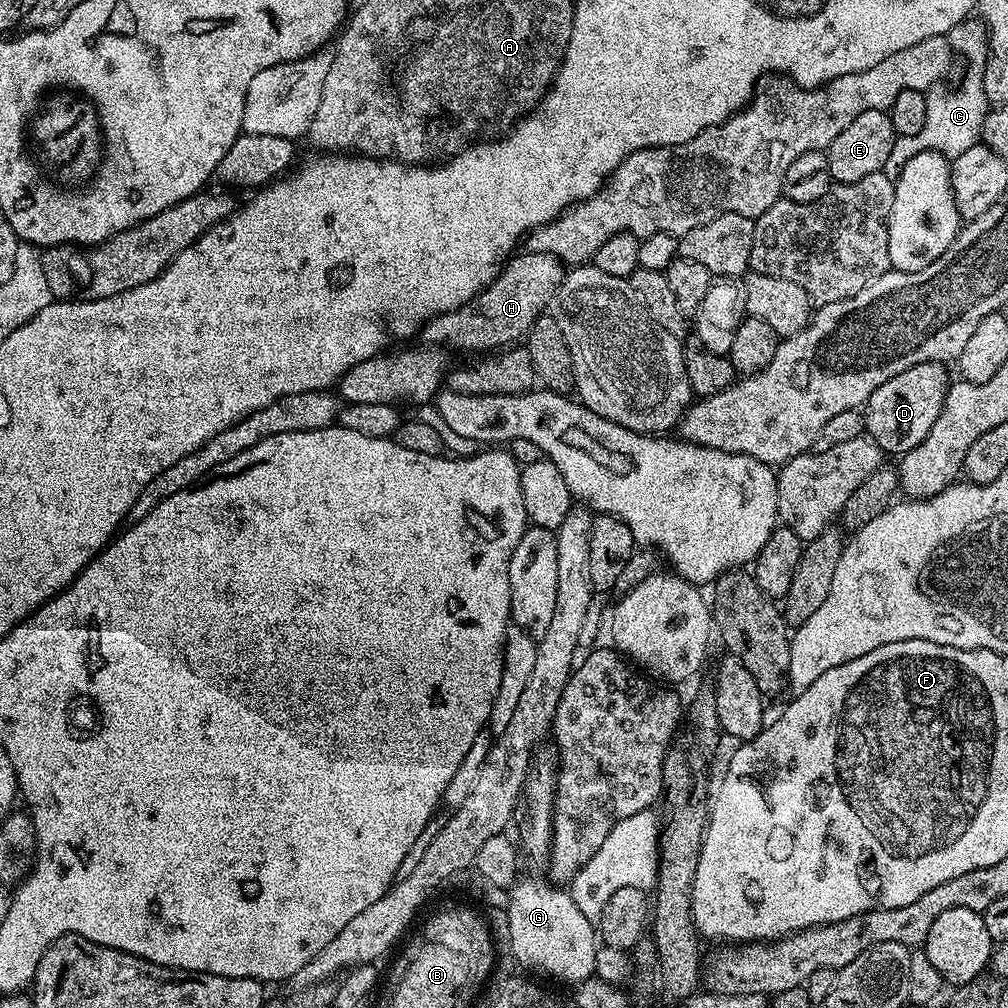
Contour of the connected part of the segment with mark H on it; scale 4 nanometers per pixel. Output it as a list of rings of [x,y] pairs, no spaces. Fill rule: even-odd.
[[[521,251],[509,259],[494,282],[488,284],[470,303],[462,305],[458,310],[438,314],[433,320],[427,320],[422,329],[423,343],[428,346],[453,344],[456,348],[480,352],[523,341],[536,319],[545,315],[562,286],[565,275],[566,265],[557,256],[545,252]]]

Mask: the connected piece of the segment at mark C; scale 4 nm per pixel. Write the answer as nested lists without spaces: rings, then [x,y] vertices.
[[[971,16],[952,27],[947,38],[953,53],[968,60],[968,75],[962,80],[962,88],[952,90],[944,88],[945,86],[937,86],[928,90],[925,125],[918,134],[897,136],[894,148],[886,160],[883,172],[893,180],[900,177],[906,163],[922,152],[938,152],[953,160],[963,151],[970,150],[971,146],[981,143],[983,139],[985,118],[990,111],[985,92],[985,72],[991,52],[988,30],[983,20]]]

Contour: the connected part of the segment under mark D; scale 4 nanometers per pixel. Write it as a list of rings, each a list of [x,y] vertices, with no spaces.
[[[922,362],[918,366],[910,366],[910,370],[894,374],[890,382],[882,382],[882,386],[870,394],[868,403],[862,408],[864,431],[881,453],[909,452],[926,438],[926,434],[930,434],[930,426],[938,422],[938,414],[942,414],[942,402],[946,402],[948,393],[950,377],[944,368],[947,367],[941,362]]]

